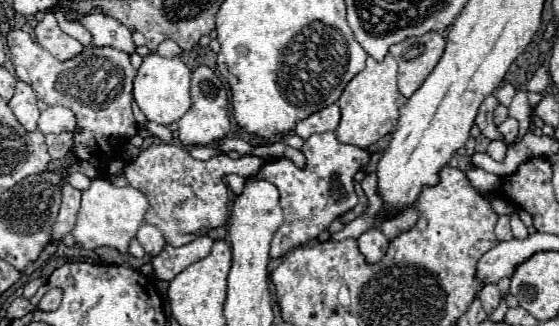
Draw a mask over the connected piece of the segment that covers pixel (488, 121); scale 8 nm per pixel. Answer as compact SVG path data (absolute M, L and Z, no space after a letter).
M488 96L480 108L478 108L478 116L476 116L476 124L478 128L482 130L482 134L490 140L502 140L502 134L496 130L496 124L494 124L494 118L492 118L492 112L494 108L498 106L498 100L494 96Z

